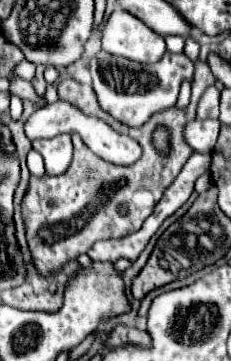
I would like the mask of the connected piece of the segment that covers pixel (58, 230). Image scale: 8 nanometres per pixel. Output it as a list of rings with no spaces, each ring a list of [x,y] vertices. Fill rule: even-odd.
[[[195,62],[193,80],[195,84],[191,86],[189,106],[159,112],[141,128],[127,128],[119,124],[115,118],[111,118],[107,112],[103,112],[95,100],[91,86],[79,84],[71,78],[61,80],[61,84],[57,86],[59,100],[75,104],[83,114],[97,116],[109,122],[109,126],[113,126],[117,132],[133,136],[141,144],[143,156],[133,166],[115,166],[99,160],[89,148],[85,148],[79,134],[71,134],[75,156],[69,170],[59,176],[45,174],[29,178],[31,182],[21,202],[21,216],[25,222],[27,244],[31,246],[31,260],[39,276],[51,276],[59,272],[59,268],[63,268],[67,262],[77,260],[81,254],[87,254],[97,240],[123,238],[141,228],[145,218],[161,200],[167,186],[177,178],[183,164],[193,154],[193,150],[183,142],[183,126],[195,118],[197,100],[203,94],[203,90],[215,82],[215,76],[211,74],[207,64]],[[157,126],[163,126],[169,132],[169,150],[165,154],[155,150],[153,146],[153,132]]]

